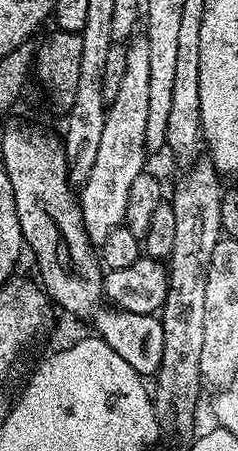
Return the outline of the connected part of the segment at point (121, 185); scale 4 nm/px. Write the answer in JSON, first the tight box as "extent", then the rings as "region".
{"extent":[80,37,148,245],"region":[[[134,37],[125,44],[126,72],[120,81],[120,89],[114,100],[107,106],[104,134],[100,137],[100,150],[96,153],[96,165],[92,167],[92,177],[88,179],[80,191],[84,229],[88,233],[91,244],[101,245],[108,241],[110,234],[126,221],[128,209],[128,189],[132,189],[132,181],[144,173],[142,167],[148,158],[144,141],[144,125],[148,125],[148,41],[145,37]]]}

